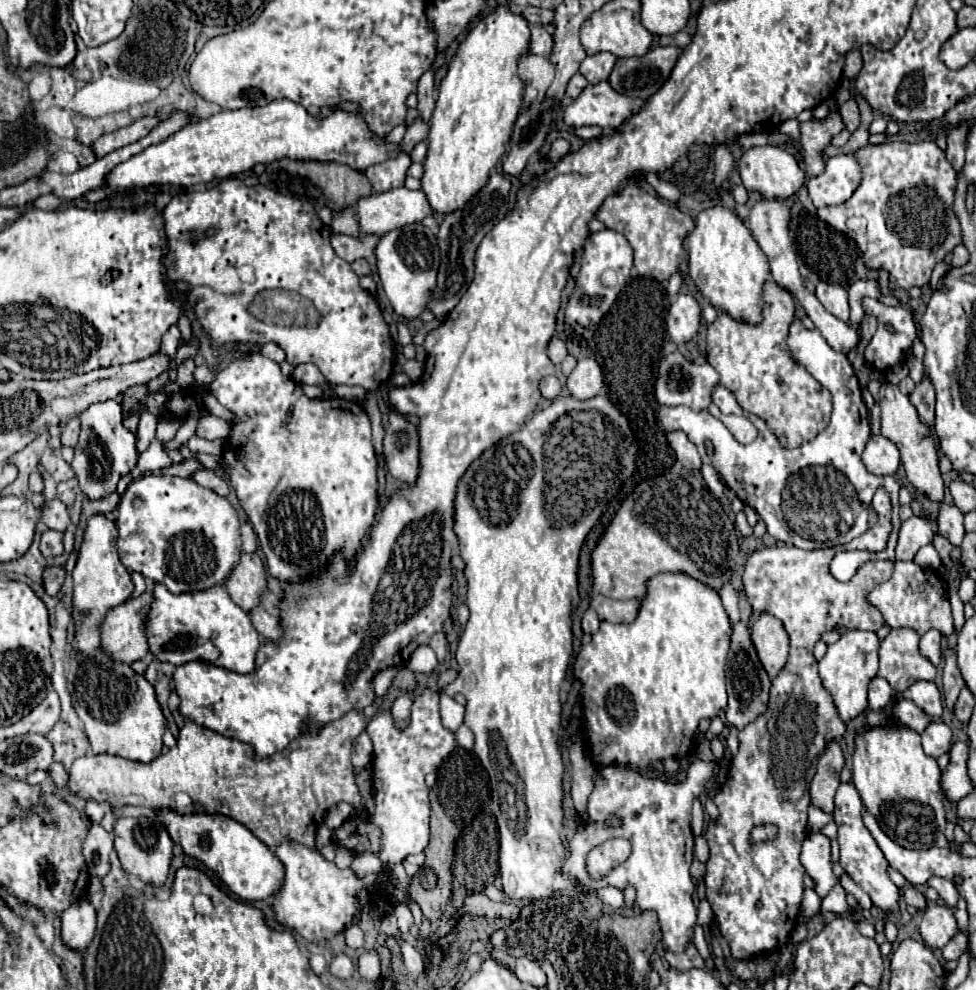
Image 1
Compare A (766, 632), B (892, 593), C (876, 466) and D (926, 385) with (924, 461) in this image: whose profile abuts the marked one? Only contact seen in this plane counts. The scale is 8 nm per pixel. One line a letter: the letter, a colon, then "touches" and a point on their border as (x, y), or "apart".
A: apart
B: apart
C: touches (894, 445)
D: touches (918, 412)

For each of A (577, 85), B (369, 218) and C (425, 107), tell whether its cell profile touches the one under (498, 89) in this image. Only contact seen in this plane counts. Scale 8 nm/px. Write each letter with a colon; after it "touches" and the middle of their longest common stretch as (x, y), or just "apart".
A: apart
B: touches (428, 201)
C: touches (434, 105)

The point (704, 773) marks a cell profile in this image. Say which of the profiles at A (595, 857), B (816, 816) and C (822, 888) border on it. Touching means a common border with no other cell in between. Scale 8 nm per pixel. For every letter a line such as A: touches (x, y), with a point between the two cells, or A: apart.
A: touches (613, 867)
B: apart
C: apart

